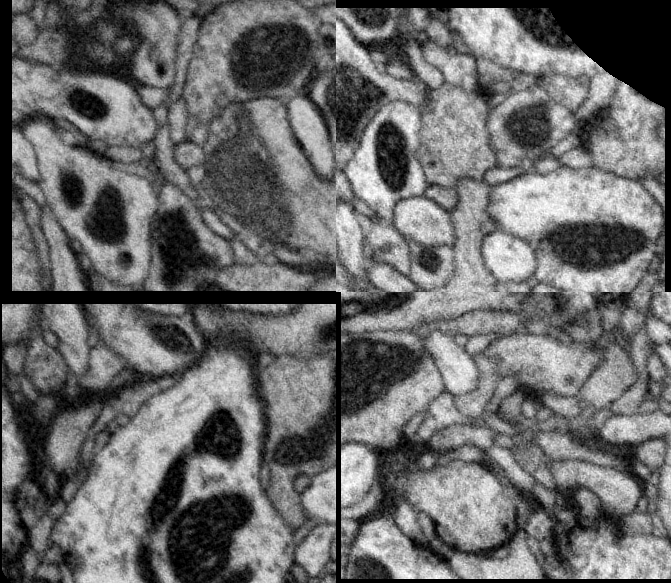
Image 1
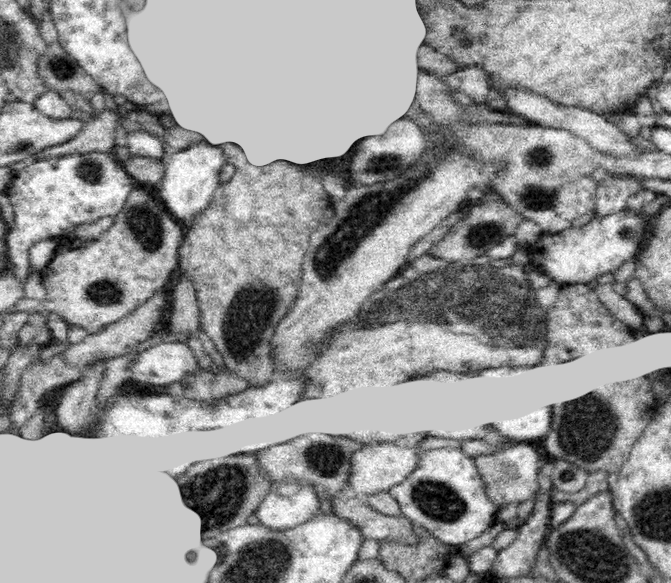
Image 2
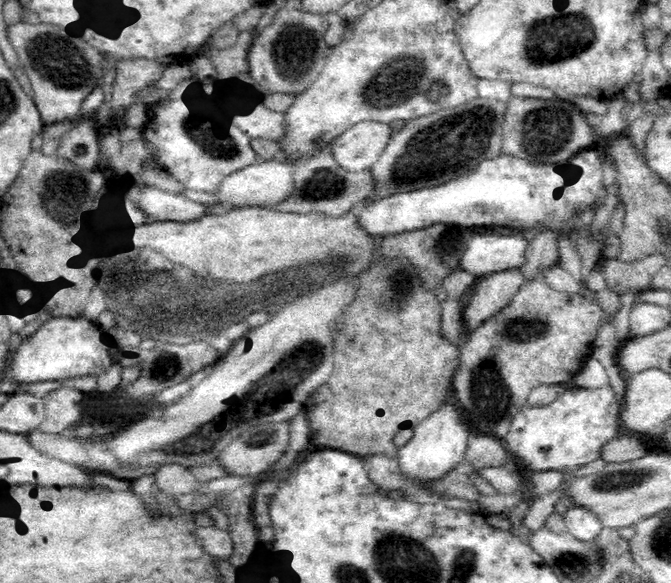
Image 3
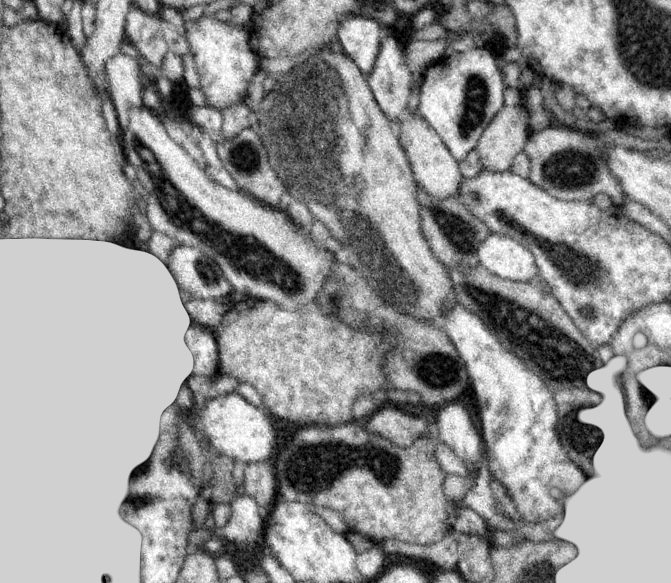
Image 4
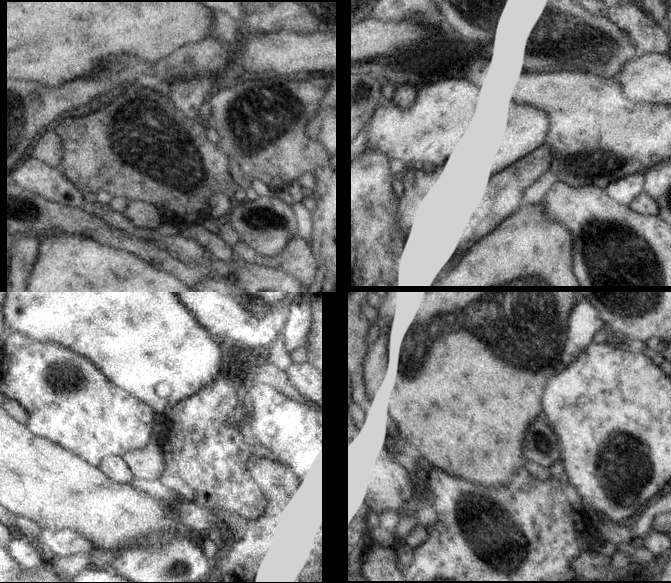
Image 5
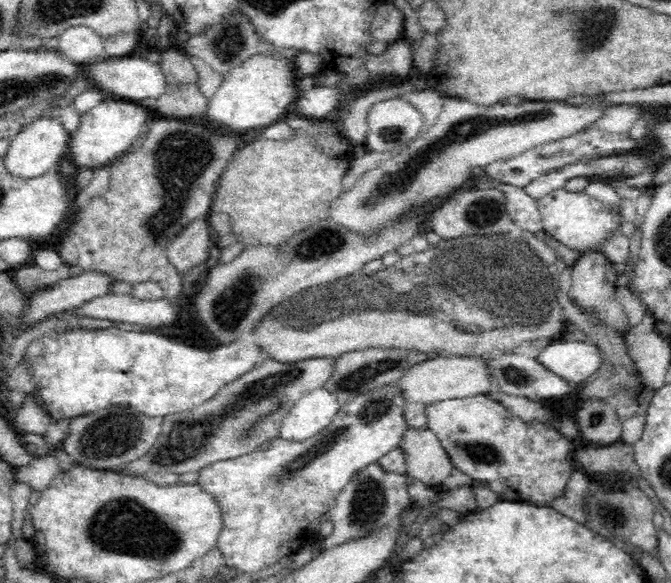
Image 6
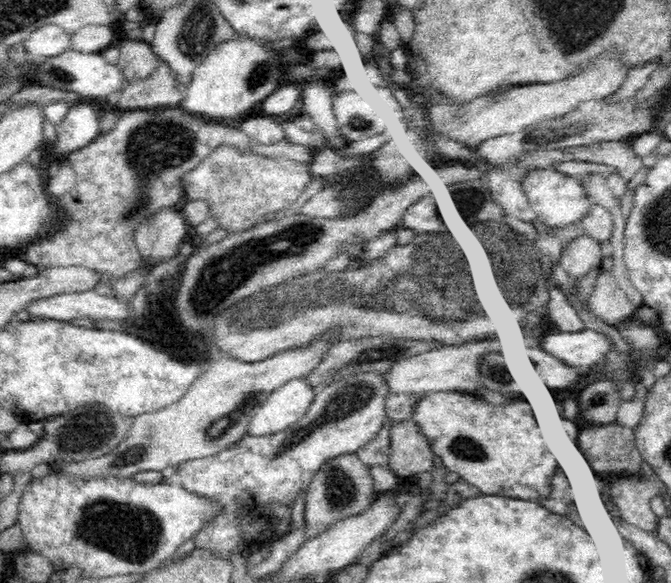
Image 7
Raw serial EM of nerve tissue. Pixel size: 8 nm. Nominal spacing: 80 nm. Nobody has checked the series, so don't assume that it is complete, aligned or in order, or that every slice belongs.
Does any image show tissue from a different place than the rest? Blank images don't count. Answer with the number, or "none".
5

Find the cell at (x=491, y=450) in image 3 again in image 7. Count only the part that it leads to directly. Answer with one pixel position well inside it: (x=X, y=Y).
(x=160, y=90)

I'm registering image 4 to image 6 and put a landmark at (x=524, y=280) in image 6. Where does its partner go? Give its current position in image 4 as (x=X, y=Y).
(x=294, y=101)

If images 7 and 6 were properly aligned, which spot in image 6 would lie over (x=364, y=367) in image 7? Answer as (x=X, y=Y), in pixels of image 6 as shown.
(x=397, y=366)

